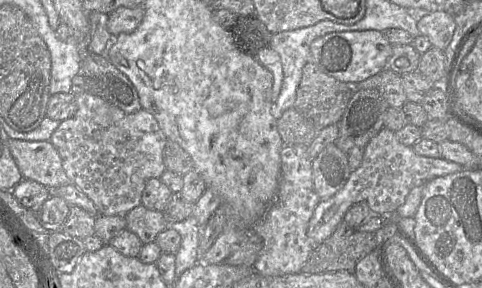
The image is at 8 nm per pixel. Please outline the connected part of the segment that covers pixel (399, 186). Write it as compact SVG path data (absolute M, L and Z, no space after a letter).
M384 127L364 147L361 165L350 173L346 184L332 197L321 200L308 225L307 236L315 244L330 237L343 221L345 213L356 203L366 202L374 215L396 216L408 193L416 186L437 177L461 172L465 168L444 158L430 158L416 154L413 147L402 144L395 132Z

